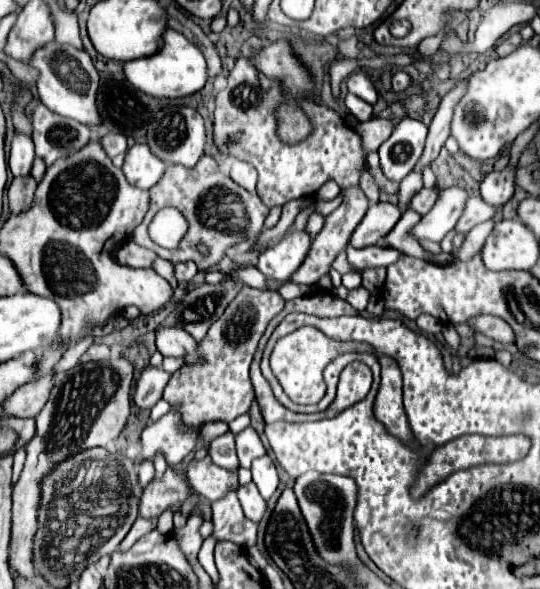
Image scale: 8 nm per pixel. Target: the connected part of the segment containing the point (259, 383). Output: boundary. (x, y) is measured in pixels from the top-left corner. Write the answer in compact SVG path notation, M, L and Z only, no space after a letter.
M275 316L275 320L271 320L271 324L267 326L267 332L261 336L259 340L259 348L253 356L253 364L251 364L251 382L253 382L253 388L255 388L255 396L257 396L257 402L259 402L259 408L261 408L261 414L265 418L267 424L271 422L277 422L277 420L285 420L285 422L307 422L307 420L321 420L321 418L327 418L327 410L325 412L317 412L317 414L297 414L297 412L291 412L287 410L271 392L267 380L263 378L261 370L259 370L259 360L261 360L261 354L263 354L263 348L265 348L265 342L267 338L271 336L271 332L275 330L275 326L281 322L279 316Z

